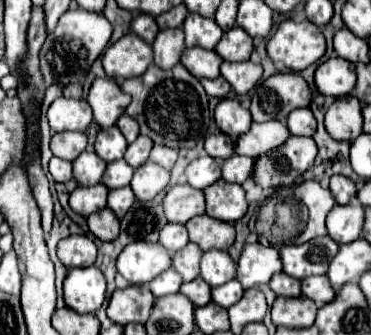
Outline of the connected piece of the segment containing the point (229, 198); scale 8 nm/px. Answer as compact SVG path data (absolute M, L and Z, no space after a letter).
M216 181L204 189L206 193L206 213L214 219L234 223L242 219L248 211L246 191L238 183Z

